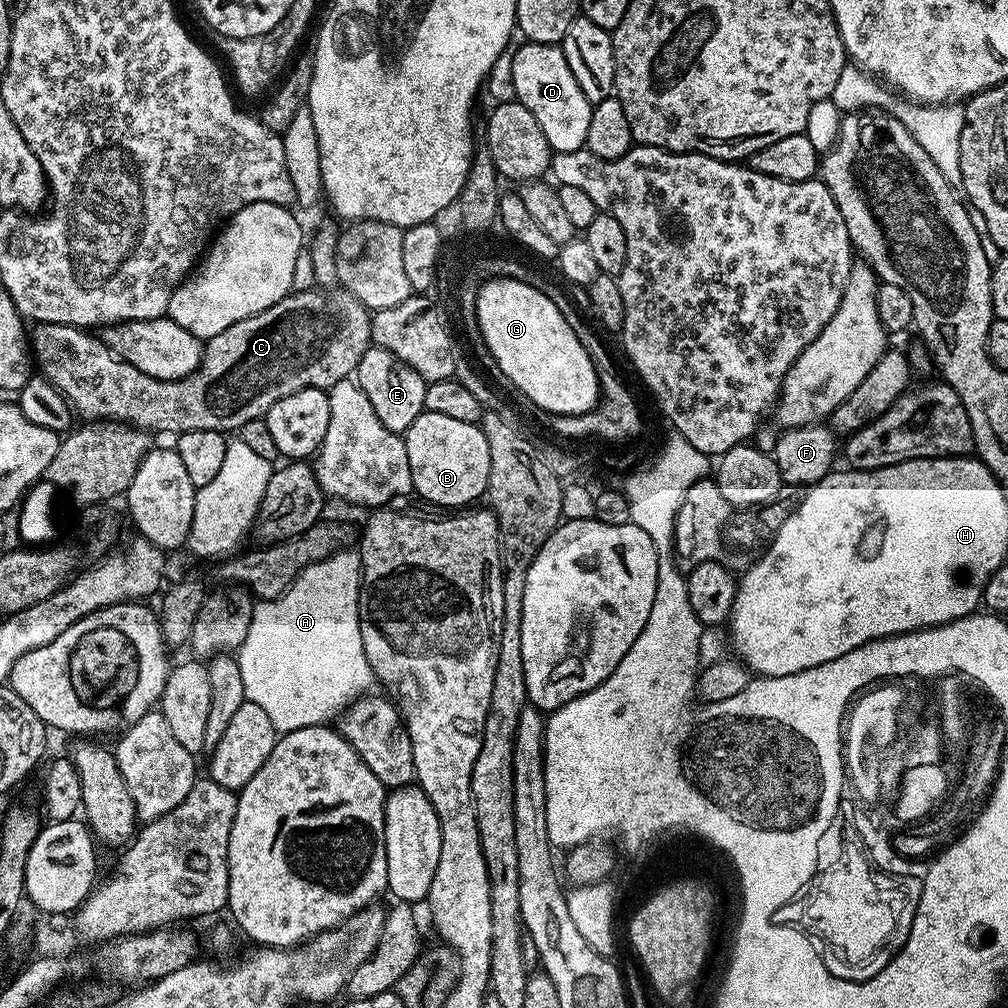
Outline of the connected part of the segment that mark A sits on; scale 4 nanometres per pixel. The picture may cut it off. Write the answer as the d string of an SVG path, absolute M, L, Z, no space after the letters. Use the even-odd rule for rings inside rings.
M341 550L301 570L296 581L277 600L261 600L253 607L250 634L238 649L244 698L262 706L277 733L293 732L311 724L324 724L374 684L372 667L362 646L360 629L360 554Z

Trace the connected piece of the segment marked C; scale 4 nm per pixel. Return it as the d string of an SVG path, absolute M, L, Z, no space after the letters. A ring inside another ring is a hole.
M339 287L328 291L296 290L289 295L283 296L278 302L274 302L274 306L270 306L250 318L242 318L242 322L234 322L234 326L226 326L226 330L222 330L222 334L211 336L204 344L200 367L193 370L186 378L178 378L177 380L159 380L150 374L142 374L142 370L138 370L138 366L130 366L130 362L115 356L105 346L103 339L99 335L82 328L76 328L73 324L36 324L33 327L33 332L32 329L30 332L30 352L34 357L34 364L38 369L39 375L47 379L48 383L52 384L65 397L71 407L71 411L77 417L81 416L81 421L130 424L133 428L142 428L152 434L157 434L156 432L179 434L190 430L218 430L228 434L231 433L231 428L232 431L238 430L246 422L267 416L270 406L274 406L274 402L278 402L298 390L306 390L307 388L327 390L334 386L334 382L342 382L349 379L355 373L358 362L362 362L362 354L366 354L366 350L372 344L372 317L373 313L370 309L361 300L354 298L354 294L350 294L345 288Z

